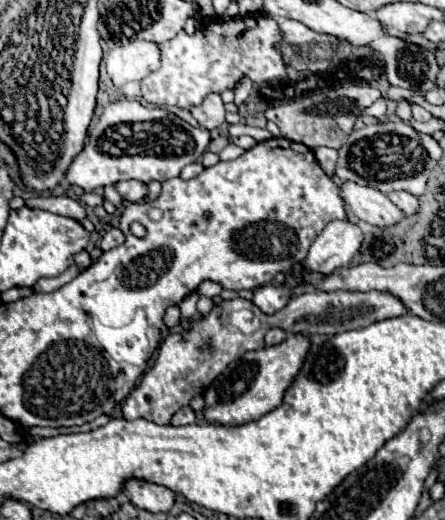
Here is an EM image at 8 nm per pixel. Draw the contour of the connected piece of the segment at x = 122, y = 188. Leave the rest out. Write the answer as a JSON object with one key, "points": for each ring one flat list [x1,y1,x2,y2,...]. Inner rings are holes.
{"points":[[119,181,117,189,119,189,121,197,131,201,131,203,143,201,147,197,147,193,149,193,149,187,141,185,141,181]]}

